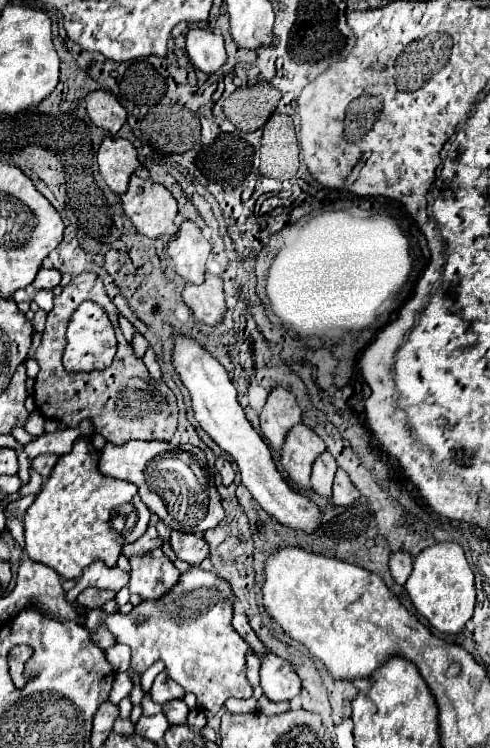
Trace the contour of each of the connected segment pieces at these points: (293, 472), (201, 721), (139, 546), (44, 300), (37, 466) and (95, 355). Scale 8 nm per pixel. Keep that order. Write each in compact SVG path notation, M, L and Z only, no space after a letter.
M296 424L288 430L282 446L282 466L292 484L310 488L310 472L316 456L324 452L322 438L306 424Z
M192 708L190 714L188 714L188 726L194 728L196 732L202 732L204 726L206 726L206 716L200 708Z
M150 524L148 530L146 530L138 540L134 540L134 542L130 542L130 544L124 544L122 554L130 558L130 556L134 556L134 554L144 554L144 552L148 552L148 550L152 550L152 548L160 548L160 546L162 546L162 540L160 540L158 534L156 534L156 526Z
M38 290L38 292L34 292L34 302L36 302L44 312L50 312L50 310L52 310L52 298L54 298L52 290Z
M42 454L42 456L36 456L36 458L32 460L32 470L36 470L42 478L46 478L46 476L52 472L56 460L58 460L56 454Z
M82 302L76 312L72 314L66 330L66 346L62 354L62 364L66 372L92 372L92 370L104 370L112 364L116 354L116 338L114 338L114 326L108 320L104 308L100 308L96 302Z

